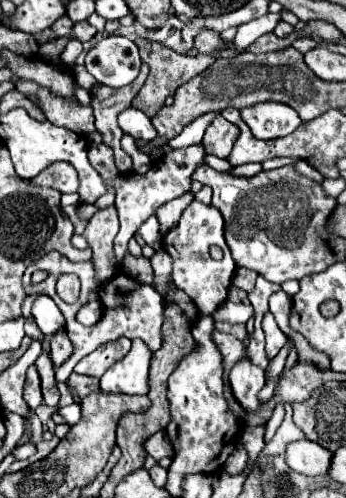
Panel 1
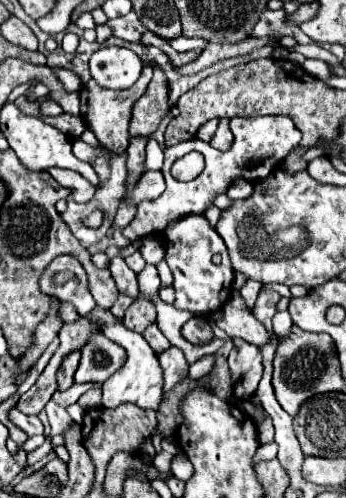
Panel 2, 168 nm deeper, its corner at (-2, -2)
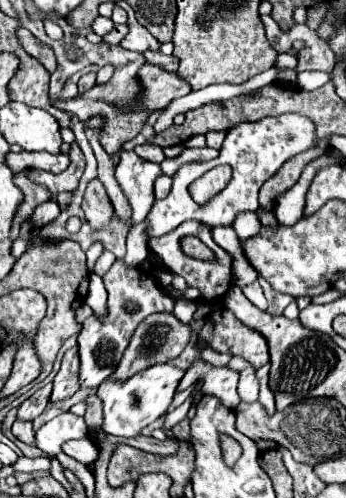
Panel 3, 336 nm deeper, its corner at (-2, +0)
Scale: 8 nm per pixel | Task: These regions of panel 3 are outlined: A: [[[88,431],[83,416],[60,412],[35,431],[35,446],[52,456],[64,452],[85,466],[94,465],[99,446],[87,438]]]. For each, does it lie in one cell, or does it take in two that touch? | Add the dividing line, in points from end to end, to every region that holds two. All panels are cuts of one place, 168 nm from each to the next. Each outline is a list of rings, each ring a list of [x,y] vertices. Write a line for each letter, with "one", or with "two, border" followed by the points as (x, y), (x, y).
A: two, border (86, 437), (67, 440), (60, 447), (61, 451)

